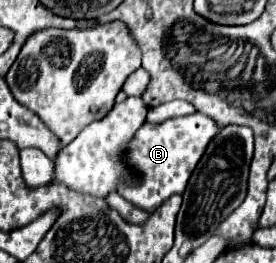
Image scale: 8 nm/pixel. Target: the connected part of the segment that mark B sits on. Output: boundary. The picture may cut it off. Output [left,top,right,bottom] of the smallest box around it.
[118,113,218,213]

